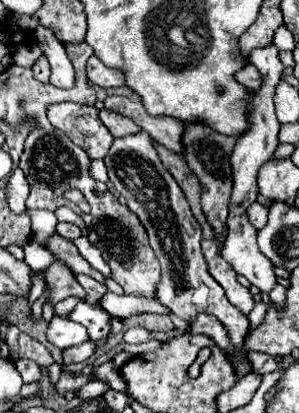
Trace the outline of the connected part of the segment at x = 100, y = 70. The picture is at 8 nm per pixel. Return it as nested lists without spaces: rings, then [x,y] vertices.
[[[91,56],[87,60],[87,78],[91,84],[101,86],[101,88],[115,88],[125,84],[125,74],[121,70],[105,66],[97,56]]]

